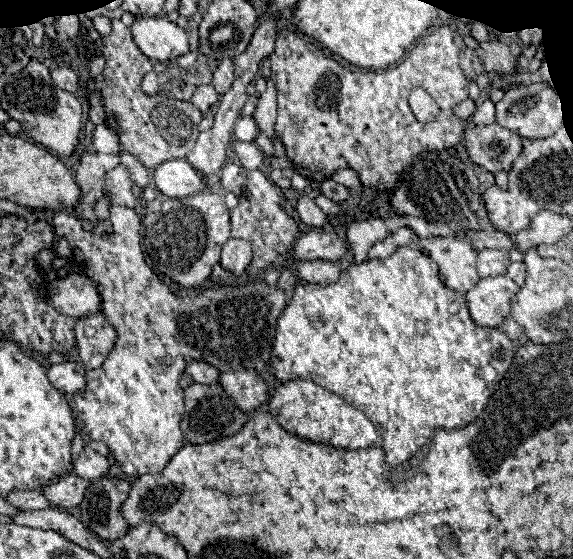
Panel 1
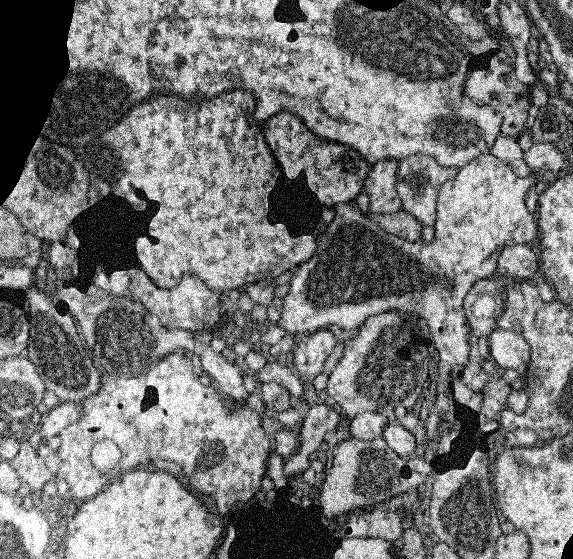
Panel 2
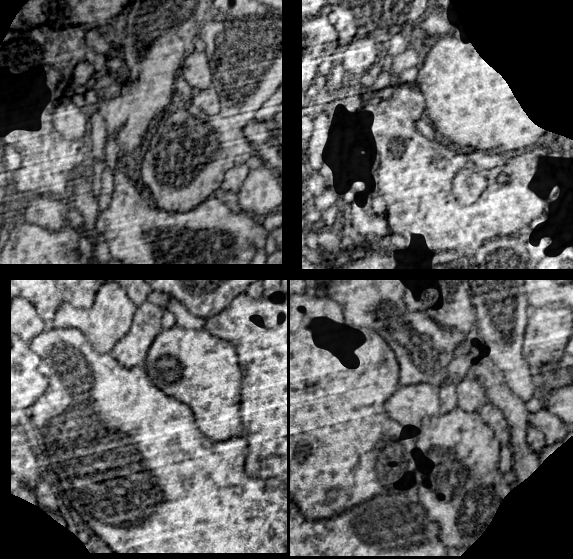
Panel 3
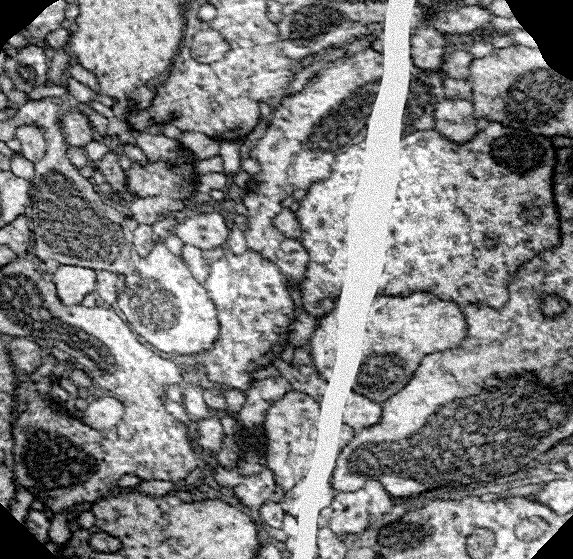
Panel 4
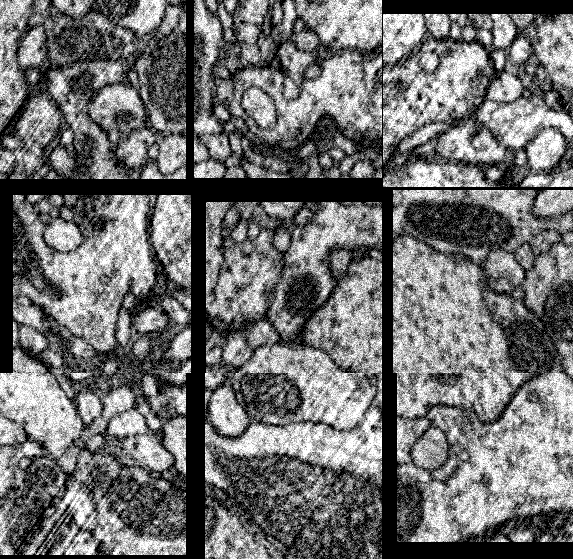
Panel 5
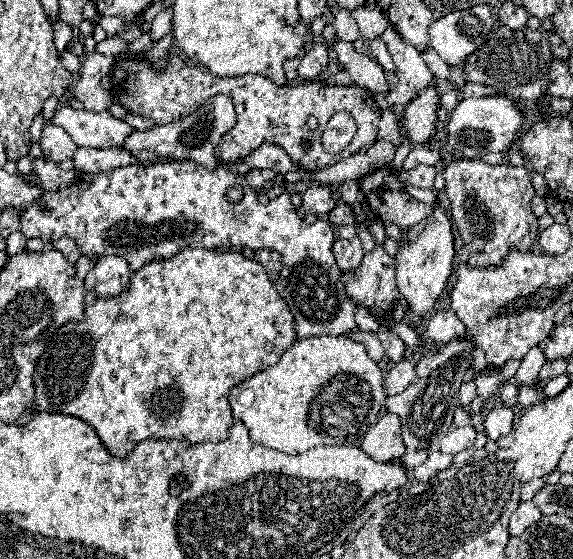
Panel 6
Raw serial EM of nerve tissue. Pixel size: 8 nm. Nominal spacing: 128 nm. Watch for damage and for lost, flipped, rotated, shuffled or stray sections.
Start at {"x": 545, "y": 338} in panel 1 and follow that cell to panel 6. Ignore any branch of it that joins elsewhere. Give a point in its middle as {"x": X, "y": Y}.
{"x": 35, "y": 294}

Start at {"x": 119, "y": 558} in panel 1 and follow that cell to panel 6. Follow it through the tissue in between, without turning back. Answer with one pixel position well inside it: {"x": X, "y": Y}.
{"x": 437, "y": 463}

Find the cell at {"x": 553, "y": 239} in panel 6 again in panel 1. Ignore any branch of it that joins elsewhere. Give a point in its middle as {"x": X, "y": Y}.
{"x": 76, "y": 295}

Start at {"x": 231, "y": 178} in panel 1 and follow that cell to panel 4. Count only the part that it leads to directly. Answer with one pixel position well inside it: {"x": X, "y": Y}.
{"x": 207, "y": 231}

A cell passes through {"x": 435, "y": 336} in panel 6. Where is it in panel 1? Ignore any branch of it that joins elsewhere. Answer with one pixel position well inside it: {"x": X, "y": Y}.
{"x": 68, "y": 377}

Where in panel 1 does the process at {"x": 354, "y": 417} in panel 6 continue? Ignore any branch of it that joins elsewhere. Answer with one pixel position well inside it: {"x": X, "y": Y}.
{"x": 303, "y": 408}

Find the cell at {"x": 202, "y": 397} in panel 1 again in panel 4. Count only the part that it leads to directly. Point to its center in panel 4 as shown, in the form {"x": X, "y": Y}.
{"x": 297, "y": 430}

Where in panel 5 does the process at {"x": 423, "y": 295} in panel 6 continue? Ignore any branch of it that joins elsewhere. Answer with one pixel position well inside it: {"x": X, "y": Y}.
{"x": 184, "y": 224}

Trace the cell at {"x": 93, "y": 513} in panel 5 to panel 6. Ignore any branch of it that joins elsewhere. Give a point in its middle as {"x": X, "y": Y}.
{"x": 526, "y": 515}

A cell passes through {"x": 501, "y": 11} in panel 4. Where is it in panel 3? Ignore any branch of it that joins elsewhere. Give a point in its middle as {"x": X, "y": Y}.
{"x": 536, "y": 441}

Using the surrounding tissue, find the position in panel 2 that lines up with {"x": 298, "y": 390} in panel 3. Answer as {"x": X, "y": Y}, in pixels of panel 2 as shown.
{"x": 214, "y": 192}

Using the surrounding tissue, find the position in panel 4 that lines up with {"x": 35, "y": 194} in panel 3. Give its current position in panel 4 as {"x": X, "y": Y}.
{"x": 176, "y": 455}

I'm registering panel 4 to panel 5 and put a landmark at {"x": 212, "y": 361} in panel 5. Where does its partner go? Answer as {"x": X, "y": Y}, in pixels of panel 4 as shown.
{"x": 287, "y": 386}

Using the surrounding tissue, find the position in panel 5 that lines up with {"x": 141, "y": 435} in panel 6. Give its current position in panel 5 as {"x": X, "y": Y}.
{"x": 470, "y": 404}

